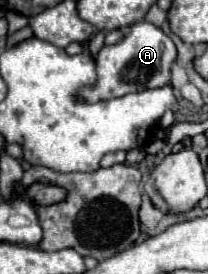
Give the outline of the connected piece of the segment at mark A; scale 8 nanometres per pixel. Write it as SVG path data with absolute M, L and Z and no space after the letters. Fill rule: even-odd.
M139 21L131 27L123 41L115 45L105 45L97 55L97 83L87 89L85 103L97 103L103 99L113 99L127 95L131 91L157 89L169 83L169 71L177 57L175 43L153 23Z

